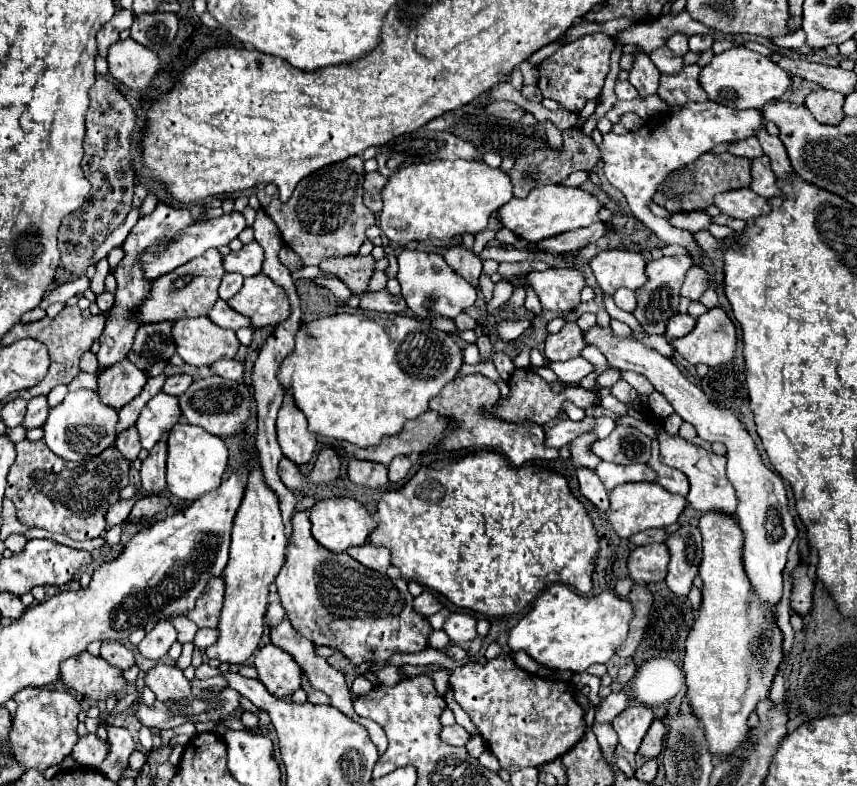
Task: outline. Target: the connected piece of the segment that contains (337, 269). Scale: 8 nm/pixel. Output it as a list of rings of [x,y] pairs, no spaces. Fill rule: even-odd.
[[[352,256],[352,258],[328,258],[320,262],[324,272],[336,274],[356,296],[368,290],[370,278],[376,272],[376,258],[374,256]]]

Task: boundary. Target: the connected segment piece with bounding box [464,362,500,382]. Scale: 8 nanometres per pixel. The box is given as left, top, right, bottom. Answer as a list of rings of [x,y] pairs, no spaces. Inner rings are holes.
[[[480,362],[480,364],[474,364],[474,366],[464,364],[464,372],[466,374],[482,374],[482,376],[494,380],[494,382],[498,382],[498,378],[500,378],[498,372],[496,372],[496,366],[492,362]]]

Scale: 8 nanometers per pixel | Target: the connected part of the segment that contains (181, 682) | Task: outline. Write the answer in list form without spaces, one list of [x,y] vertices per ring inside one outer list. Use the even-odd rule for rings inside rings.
[[[156,664],[152,670],[146,672],[144,680],[160,702],[184,700],[190,696],[190,682],[178,666]]]

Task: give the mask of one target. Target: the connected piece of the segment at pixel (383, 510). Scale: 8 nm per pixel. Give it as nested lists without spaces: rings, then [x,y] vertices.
[[[484,450],[449,463],[442,460],[431,466],[422,466],[402,488],[384,492],[376,510],[378,526],[368,510],[352,498],[328,498],[316,502],[310,508],[312,536],[330,552],[344,552],[350,546],[362,546],[366,540],[370,540],[370,544],[384,546],[392,552],[392,564],[406,580],[414,580],[424,588],[440,592],[460,608],[486,616],[516,614],[550,584],[566,584],[576,588],[580,594],[588,594],[592,590],[598,538],[590,516],[582,502],[570,494],[564,476],[538,466],[516,468],[500,454]]]

